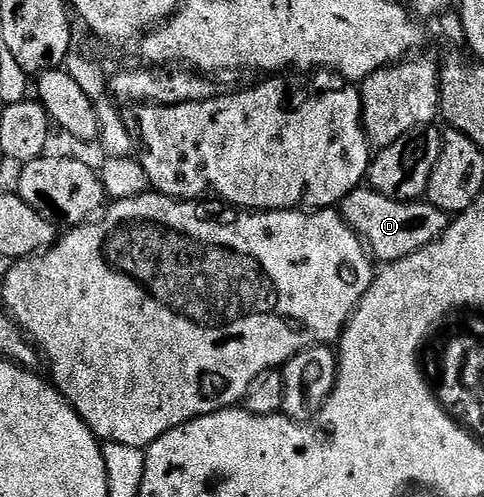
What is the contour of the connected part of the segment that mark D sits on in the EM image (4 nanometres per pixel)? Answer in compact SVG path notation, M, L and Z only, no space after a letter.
M365 186L347 194L339 205L339 211L367 245L372 259L382 265L393 264L423 250L423 246L438 240L451 223L450 213L439 210L433 204L392 200Z

